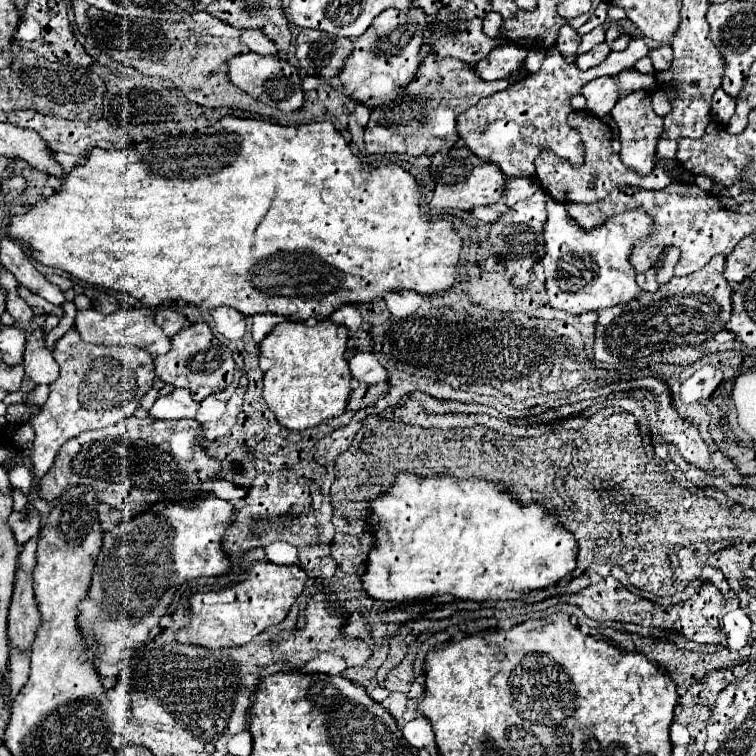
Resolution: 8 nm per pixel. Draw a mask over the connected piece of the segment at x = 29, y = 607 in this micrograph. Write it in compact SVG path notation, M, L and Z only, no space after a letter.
M39 535L29 539L19 553L19 569L17 569L17 579L15 579L15 587L13 587L11 605L9 605L9 631L7 631L9 643L13 649L19 649L19 651L31 649L31 645L35 641L35 633L41 625L41 615L39 615L35 591L33 591L33 567L37 565L37 539L39 539Z

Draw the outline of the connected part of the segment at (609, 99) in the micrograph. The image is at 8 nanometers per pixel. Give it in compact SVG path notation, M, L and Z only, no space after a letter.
M599 77L591 83L587 83L581 89L581 95L585 95L587 109L593 115L605 117L605 115L609 115L609 111L615 107L615 103L619 99L619 87L613 77Z

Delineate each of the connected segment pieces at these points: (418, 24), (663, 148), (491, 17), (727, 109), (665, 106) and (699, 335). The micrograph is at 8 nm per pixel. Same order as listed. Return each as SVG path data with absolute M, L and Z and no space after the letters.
M411 5L407 13L397 9L387 9L381 13L373 25L353 41L353 51L343 63L337 79L345 93L367 109L391 103L405 93L405 87L413 81L419 67L417 55L423 41L423 31L427 25L427 15L417 5Z
M659 139L657 143L657 157L665 157L665 159L673 159L677 151L677 141L669 141L669 139Z
M489 13L483 21L483 33L489 37L497 37L503 27L503 17L499 13Z
M717 89L713 95L713 103L711 103L711 111L713 115L719 119L719 123L727 125L727 121L731 119L733 111L735 111L735 99L731 95L725 95L723 89Z
M655 91L655 93L651 95L651 103L653 103L653 111L655 111L657 115L661 115L661 117L671 111L669 99L667 99L667 95L665 95L663 91Z
M717 255L695 273L673 277L667 285L661 285L657 293L643 293L643 297L637 301L599 309L593 345L595 359L609 365L623 365L655 351L709 341L715 333L725 329L725 323L731 317L733 289L725 281L723 269L725 257Z

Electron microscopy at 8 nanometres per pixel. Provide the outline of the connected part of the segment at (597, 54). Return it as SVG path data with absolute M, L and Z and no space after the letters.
M601 43L601 45L595 45L591 51L587 51L587 53L583 53L583 55L579 55L577 57L577 61L575 61L575 65L579 67L579 69L591 69L591 67L595 67L595 65L599 65L599 63L603 63L605 61L605 57L611 53L611 49L605 45L605 43Z

